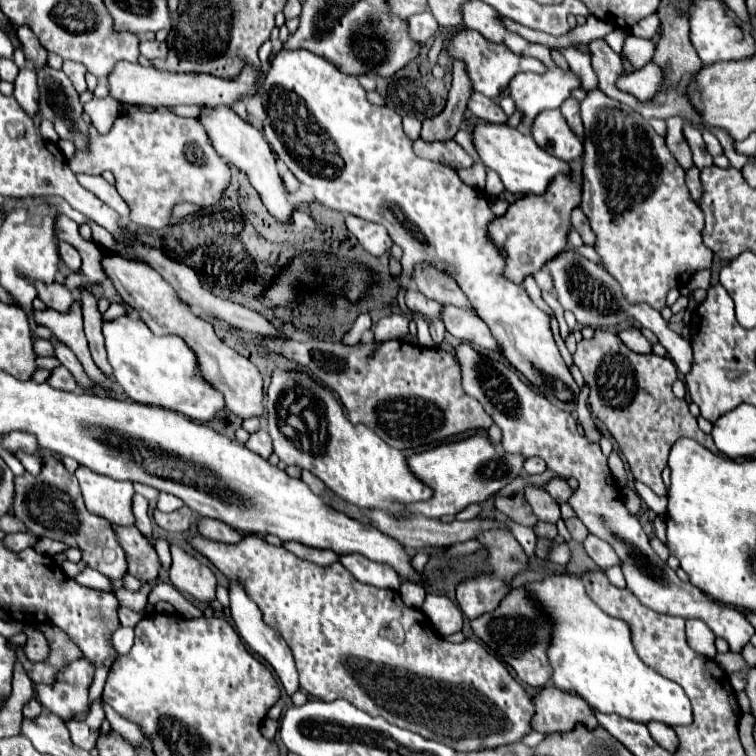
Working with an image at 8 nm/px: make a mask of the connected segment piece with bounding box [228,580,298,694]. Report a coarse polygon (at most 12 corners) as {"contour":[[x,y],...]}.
{"contour":[[240,580],[228,584],[240,638],[276,672],[288,694],[298,672],[284,638],[264,624]]}

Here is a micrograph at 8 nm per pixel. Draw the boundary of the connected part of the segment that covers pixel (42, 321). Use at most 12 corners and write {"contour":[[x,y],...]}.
{"contour":[[80,300],[66,312],[34,310],[38,326],[64,342],[86,374],[112,388],[94,360],[82,330]]}

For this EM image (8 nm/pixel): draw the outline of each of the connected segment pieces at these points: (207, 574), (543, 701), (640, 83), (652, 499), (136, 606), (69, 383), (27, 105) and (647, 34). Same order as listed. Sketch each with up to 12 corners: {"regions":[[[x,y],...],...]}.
{"regions":[[[170,546],[170,582],[196,600],[216,598],[214,572]],[[544,686],[534,698],[532,730],[598,726],[580,696]],[[656,62],[622,76],[620,90],[638,100],[654,96],[664,74]],[[634,482],[636,494],[656,514],[666,512],[666,496],[654,494],[646,484]],[[150,584],[136,592],[120,588],[116,598],[120,606],[142,612],[148,602]],[[64,366],[52,370],[48,384],[52,388],[74,392],[74,386],[70,370]],[[22,68],[14,98],[28,116],[38,114],[40,92],[34,70]],[[650,14],[632,26],[634,36],[654,38],[658,16]]]}

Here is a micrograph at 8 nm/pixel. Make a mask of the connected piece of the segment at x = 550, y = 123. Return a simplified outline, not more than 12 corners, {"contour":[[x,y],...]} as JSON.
{"contour":[[544,110],[532,136],[548,154],[574,162],[582,140],[572,134],[562,112]]}

